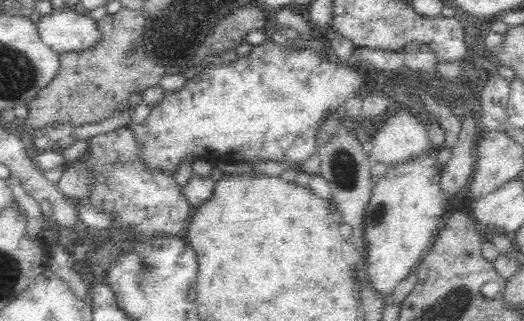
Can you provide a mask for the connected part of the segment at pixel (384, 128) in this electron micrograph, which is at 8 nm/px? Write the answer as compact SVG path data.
M403 108L384 118L384 122L371 135L373 162L392 164L424 150L429 138L418 114Z

